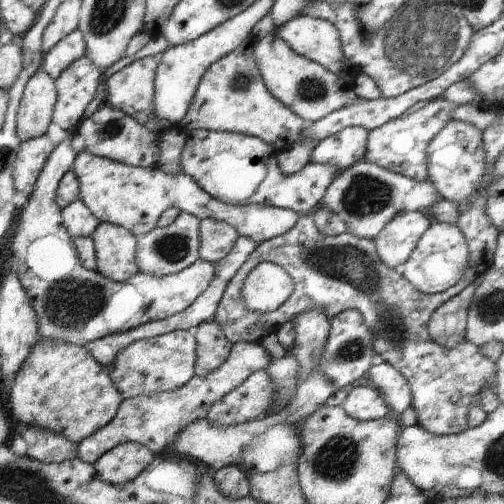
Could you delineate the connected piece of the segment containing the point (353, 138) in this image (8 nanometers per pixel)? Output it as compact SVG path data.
M348 126L316 143L310 162L336 166L340 172L364 159L367 150L369 130L360 126Z

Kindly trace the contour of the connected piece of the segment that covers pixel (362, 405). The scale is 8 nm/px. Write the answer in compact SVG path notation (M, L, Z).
M364 385L353 387L341 407L350 418L358 422L384 418L389 410L381 391Z

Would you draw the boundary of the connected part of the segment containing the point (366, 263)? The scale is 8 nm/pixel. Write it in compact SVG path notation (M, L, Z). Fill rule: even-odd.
M484 188L470 202L456 203L460 216L455 225L468 240L468 268L460 282L442 294L424 294L396 269L388 268L380 260L373 239L358 238L350 233L324 236L316 228L314 217L307 216L300 217L286 234L257 245L228 283L218 303L215 320L228 342L234 344L259 342L268 332L277 332L288 320L314 306L322 308L330 320L345 310L358 310L374 336L372 348L376 355L399 370L408 381L412 391L411 407L418 414L416 425L436 436L460 434L468 427L468 408L481 406L482 392L490 388L496 394L496 364L484 356L481 348L466 340L448 350L438 346L430 338L428 320L436 308L460 294L492 265L500 230L485 209L486 192ZM263 262L283 268L293 278L294 290L276 310L260 314L248 310L242 302L242 287L252 269Z

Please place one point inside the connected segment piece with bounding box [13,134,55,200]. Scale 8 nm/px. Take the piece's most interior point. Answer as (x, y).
(33, 154)

